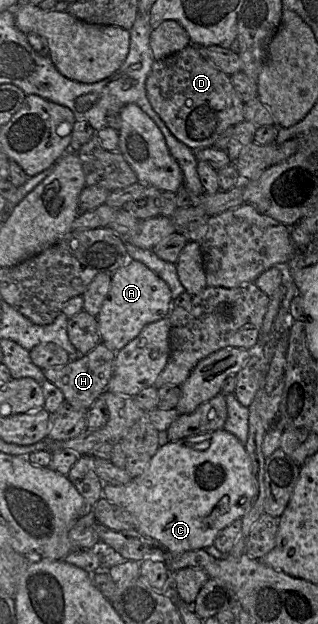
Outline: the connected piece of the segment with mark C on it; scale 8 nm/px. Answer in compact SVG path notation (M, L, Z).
M225 429L168 442L158 449L144 474L125 486L106 485L103 489L103 498L132 514L136 520L134 530L172 554L213 546L221 530L250 511L254 495L255 478L246 447Z

